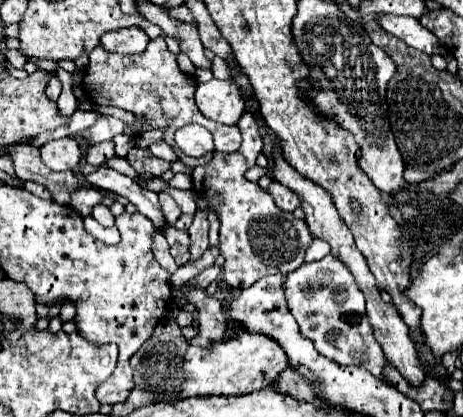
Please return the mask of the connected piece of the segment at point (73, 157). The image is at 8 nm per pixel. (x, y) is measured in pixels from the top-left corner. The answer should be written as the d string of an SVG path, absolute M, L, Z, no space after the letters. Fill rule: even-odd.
M71 137L47 141L39 147L43 163L53 171L71 171L77 169L81 163L81 149L79 143Z

